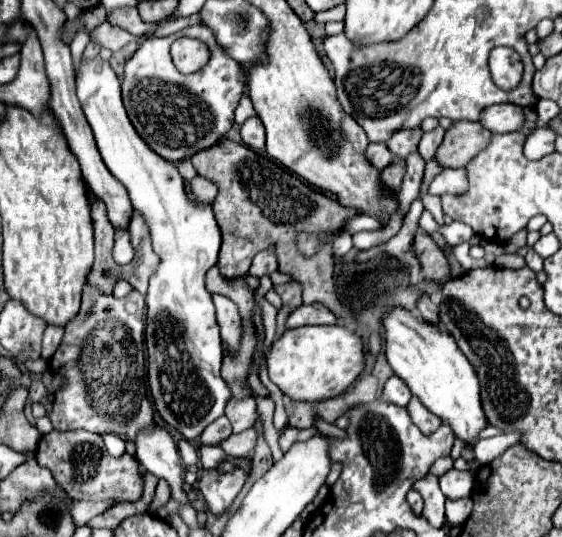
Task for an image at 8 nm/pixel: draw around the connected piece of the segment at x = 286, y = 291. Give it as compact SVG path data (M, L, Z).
M287 282L283 286L275 286L277 294L281 296L283 300L283 308L279 310L277 314L277 336L281 336L285 332L285 322L287 322L287 316L297 308L301 306L301 286L297 282Z

